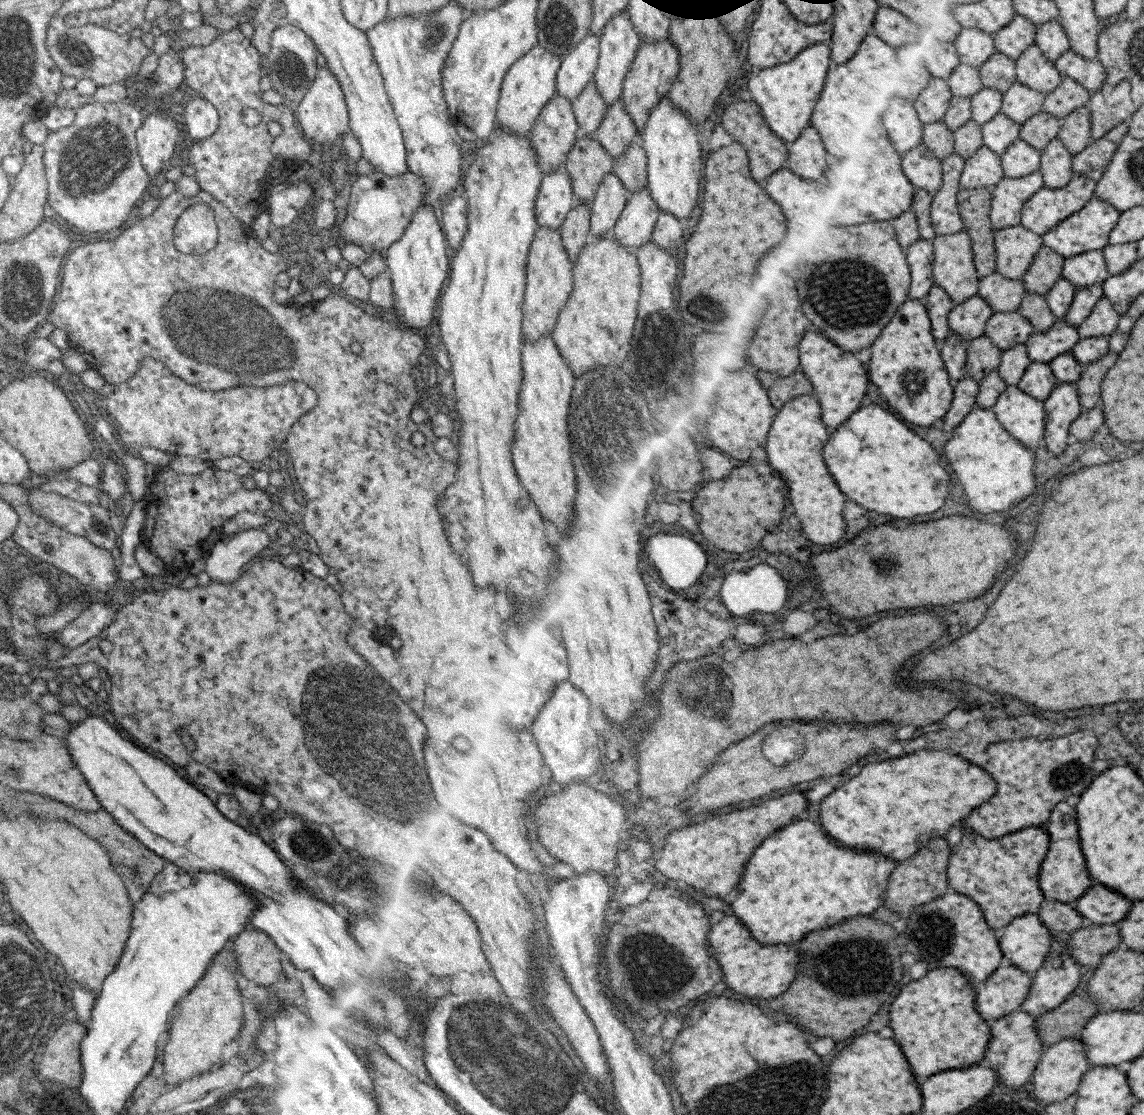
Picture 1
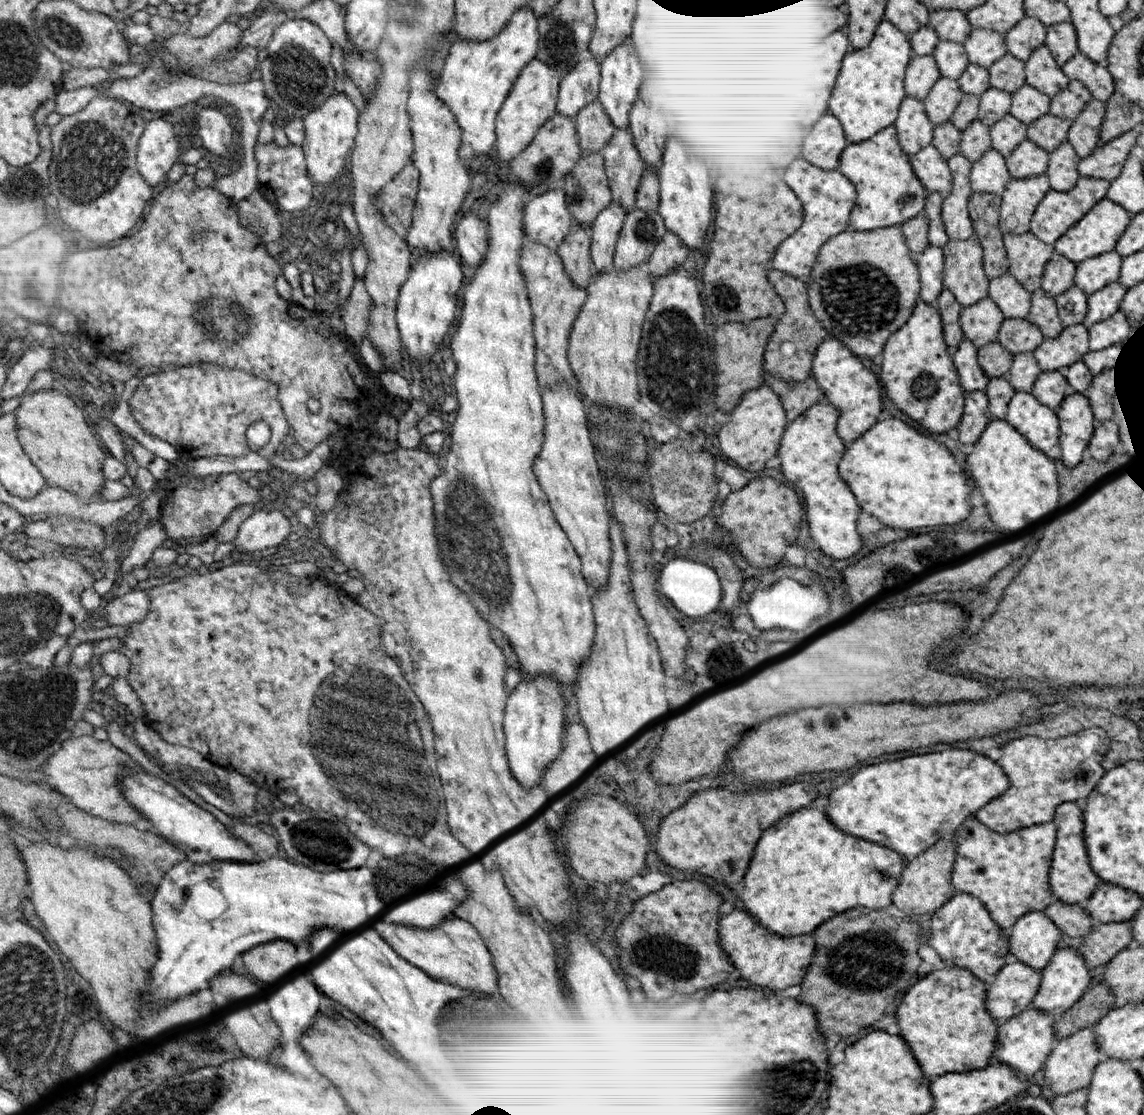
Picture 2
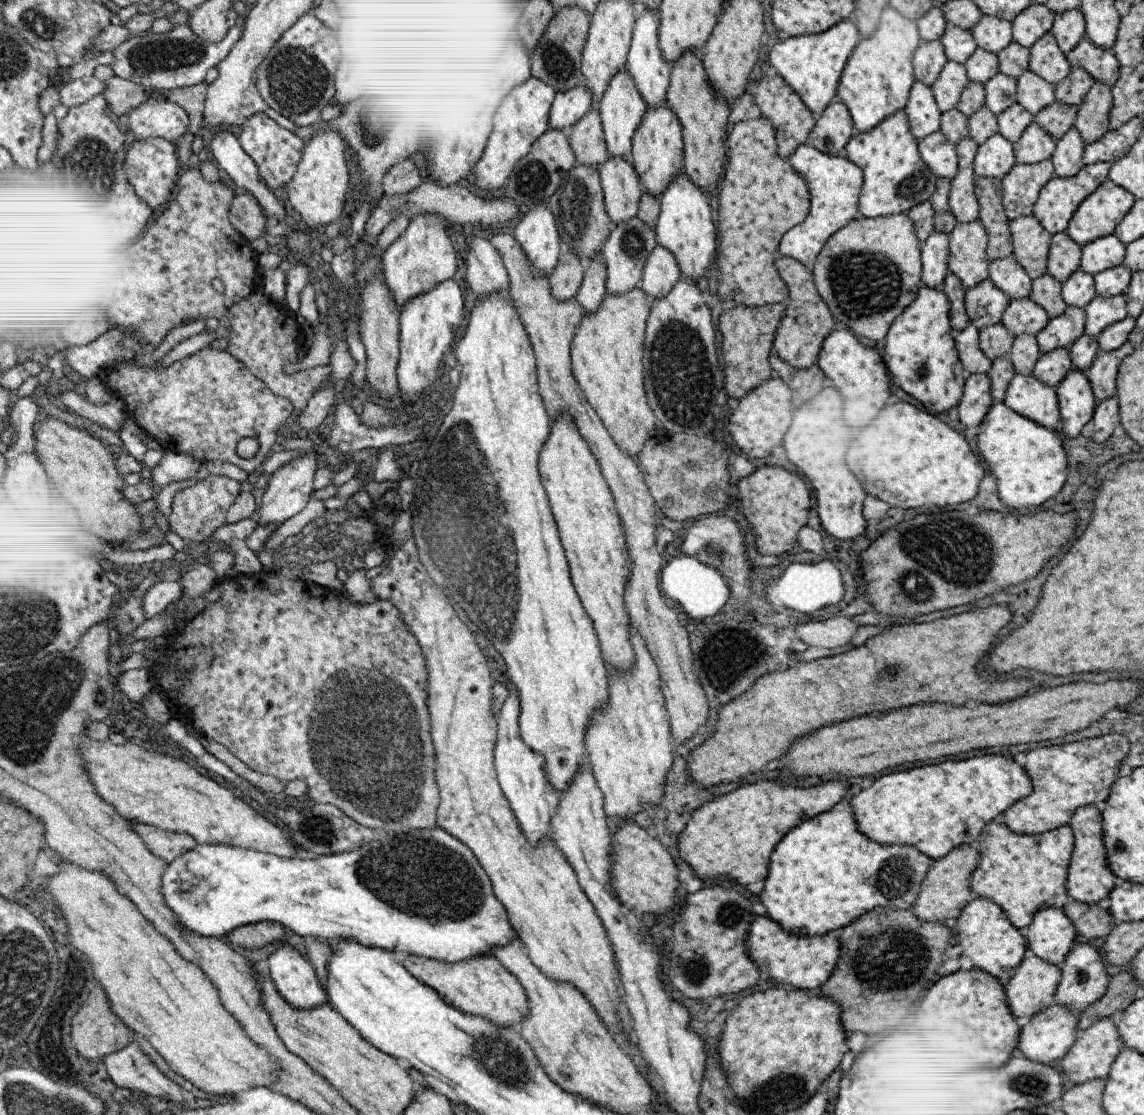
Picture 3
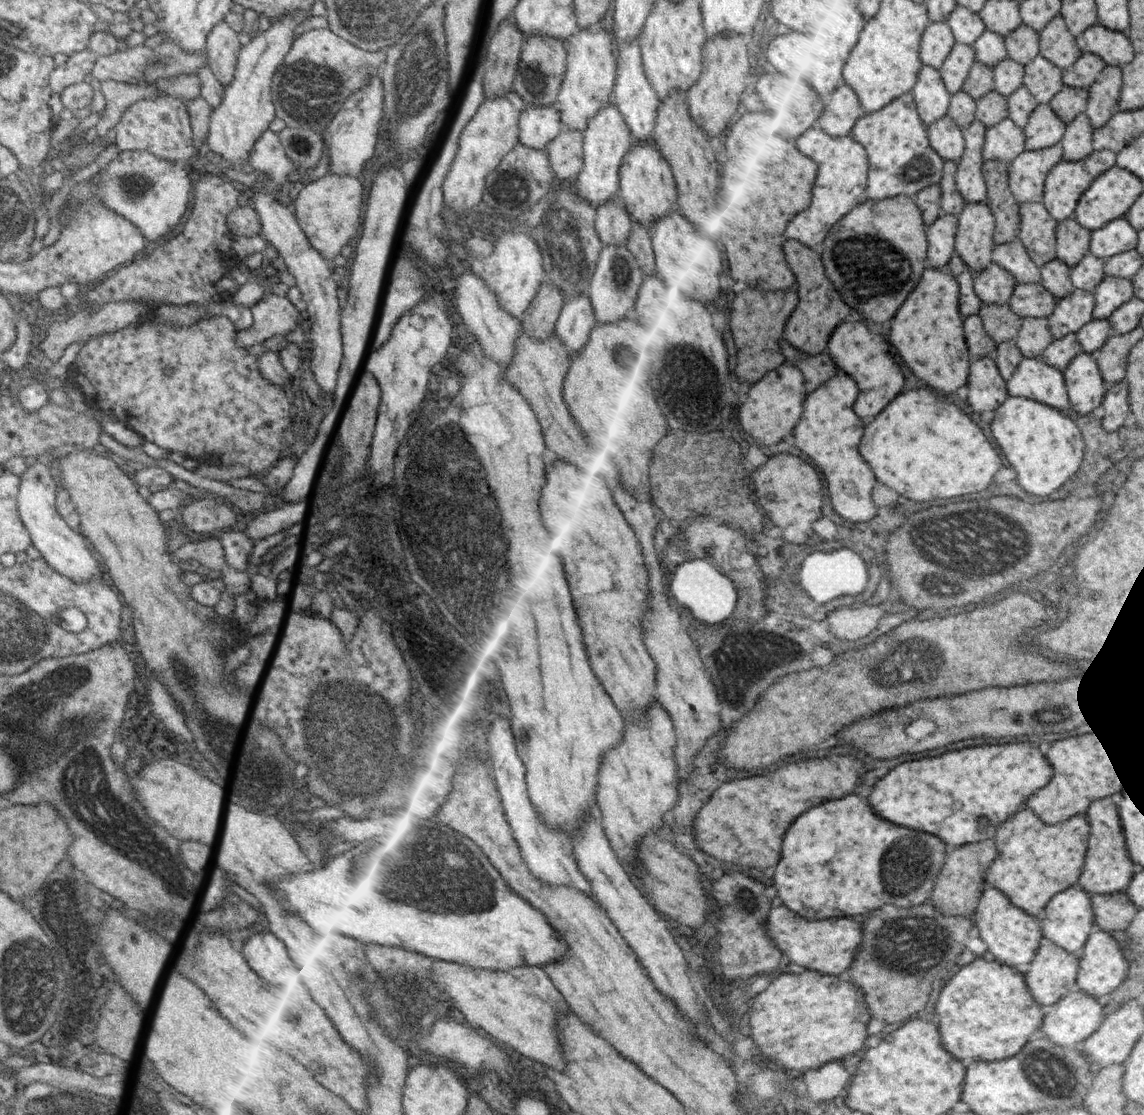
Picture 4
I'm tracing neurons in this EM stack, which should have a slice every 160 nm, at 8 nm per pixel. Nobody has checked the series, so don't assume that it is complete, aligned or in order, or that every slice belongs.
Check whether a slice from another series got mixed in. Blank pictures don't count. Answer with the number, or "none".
none

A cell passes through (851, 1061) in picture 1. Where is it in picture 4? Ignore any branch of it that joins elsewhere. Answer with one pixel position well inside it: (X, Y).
(909, 1078)

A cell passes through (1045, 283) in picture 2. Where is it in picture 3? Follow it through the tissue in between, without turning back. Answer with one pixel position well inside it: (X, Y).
(1064, 255)

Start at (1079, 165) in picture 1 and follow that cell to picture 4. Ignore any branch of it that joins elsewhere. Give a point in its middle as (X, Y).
(1122, 127)

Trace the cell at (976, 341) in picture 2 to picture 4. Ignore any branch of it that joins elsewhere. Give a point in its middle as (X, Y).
(993, 286)

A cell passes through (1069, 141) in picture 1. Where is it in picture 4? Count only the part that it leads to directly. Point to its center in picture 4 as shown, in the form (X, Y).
(1103, 97)

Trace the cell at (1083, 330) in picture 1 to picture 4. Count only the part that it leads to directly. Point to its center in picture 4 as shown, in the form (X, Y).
(1112, 292)

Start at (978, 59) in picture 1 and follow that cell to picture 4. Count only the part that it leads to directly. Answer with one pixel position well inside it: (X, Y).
(1000, 16)

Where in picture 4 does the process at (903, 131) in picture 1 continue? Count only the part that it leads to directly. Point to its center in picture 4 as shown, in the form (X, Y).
(931, 96)

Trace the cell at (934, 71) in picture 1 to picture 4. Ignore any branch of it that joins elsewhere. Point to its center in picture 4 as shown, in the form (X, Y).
(967, 25)

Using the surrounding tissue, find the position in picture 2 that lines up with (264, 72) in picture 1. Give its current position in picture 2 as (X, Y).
(269, 66)

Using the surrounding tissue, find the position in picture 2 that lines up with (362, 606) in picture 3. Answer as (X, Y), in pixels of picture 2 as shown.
(366, 612)

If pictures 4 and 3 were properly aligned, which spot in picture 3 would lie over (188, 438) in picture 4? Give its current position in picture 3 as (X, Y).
(183, 429)

